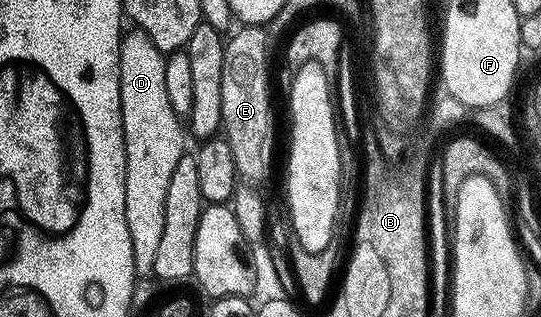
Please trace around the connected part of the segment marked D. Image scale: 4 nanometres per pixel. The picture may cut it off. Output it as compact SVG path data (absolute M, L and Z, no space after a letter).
M136 27L130 30L122 36L119 47L119 99L125 136L125 214L133 240L133 272L149 275L155 267L155 254L163 235L167 187L171 184L175 163L179 163L186 148L186 134L182 120L171 111L167 100L166 54L151 43L143 30Z

